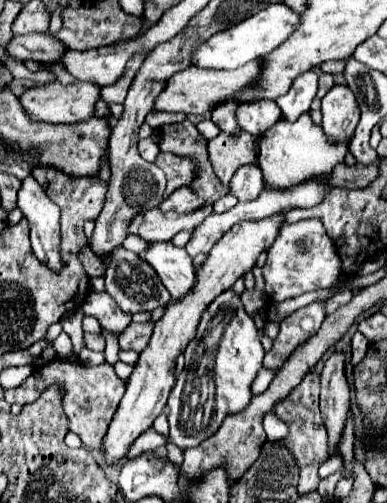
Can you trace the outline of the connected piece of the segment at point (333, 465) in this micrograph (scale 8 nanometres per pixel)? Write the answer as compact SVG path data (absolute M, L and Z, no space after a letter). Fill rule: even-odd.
M336 452L336 454L332 454L332 458L328 458L328 460L320 466L320 476L326 478L326 476L342 470L342 466L344 466L344 460L342 460L342 456Z

